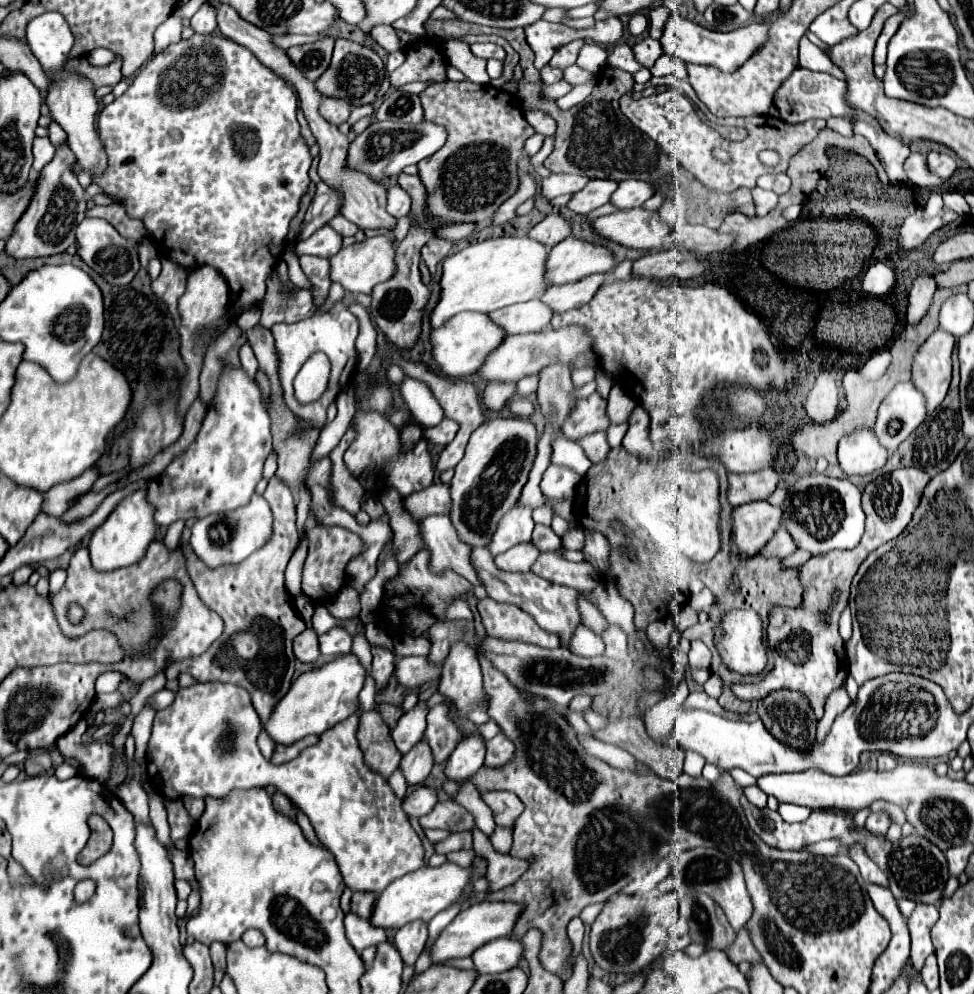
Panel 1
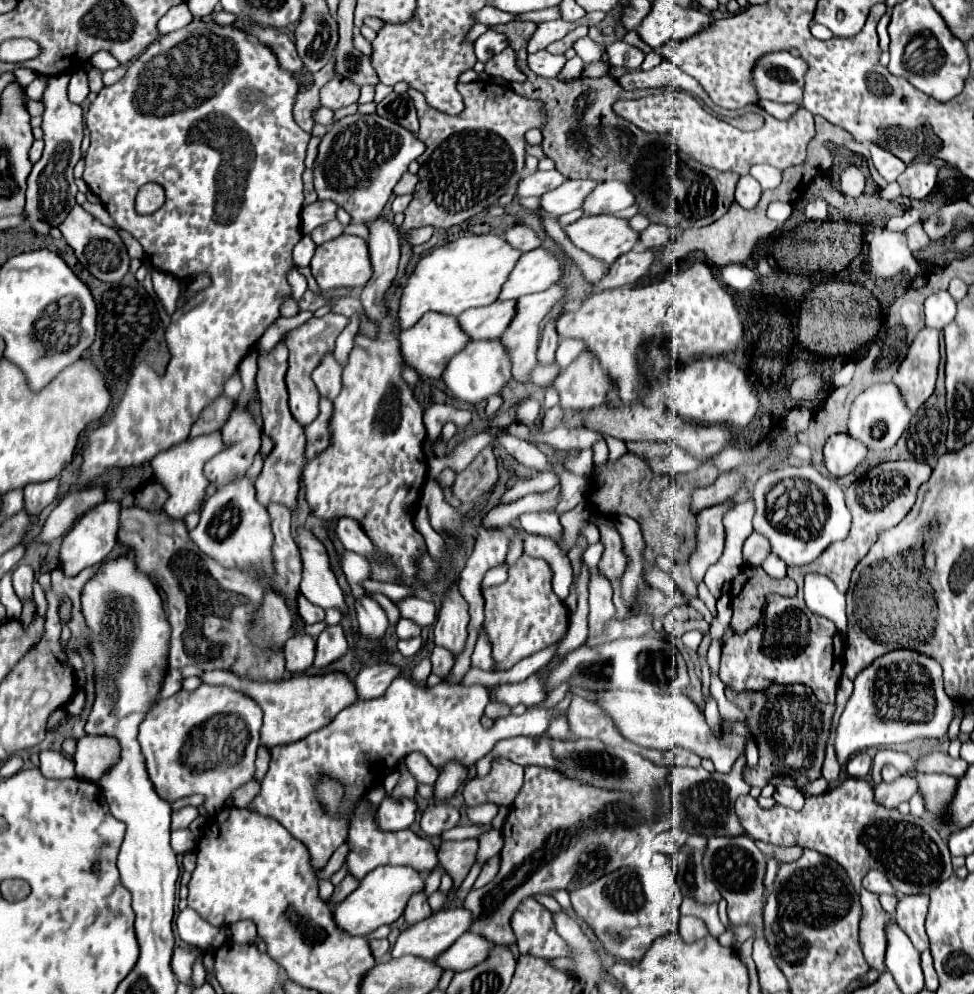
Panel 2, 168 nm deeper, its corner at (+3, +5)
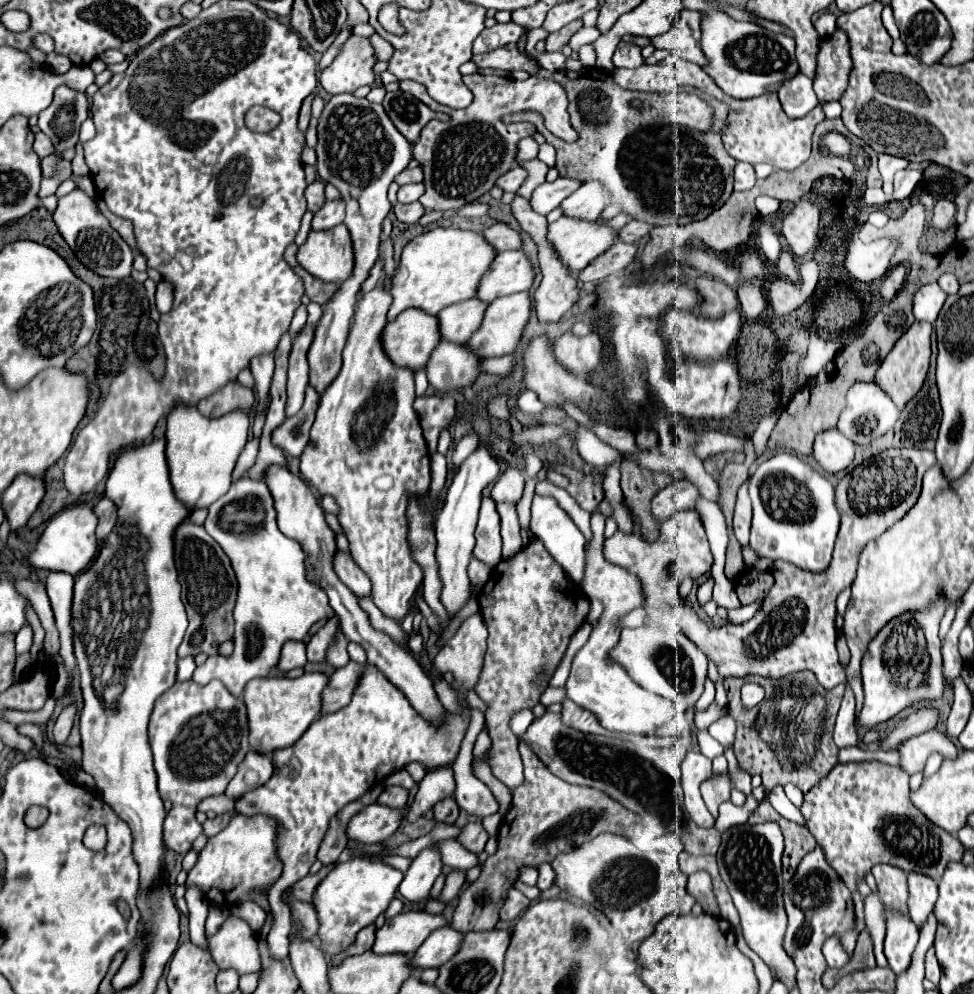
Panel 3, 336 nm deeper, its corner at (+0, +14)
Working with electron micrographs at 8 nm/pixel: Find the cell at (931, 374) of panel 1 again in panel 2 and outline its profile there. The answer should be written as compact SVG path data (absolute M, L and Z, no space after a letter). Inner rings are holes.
M923 328L913 346L909 346L905 362L901 362L893 382L905 394L907 406L917 412L927 398L935 392L937 372L939 372L939 338L941 330Z

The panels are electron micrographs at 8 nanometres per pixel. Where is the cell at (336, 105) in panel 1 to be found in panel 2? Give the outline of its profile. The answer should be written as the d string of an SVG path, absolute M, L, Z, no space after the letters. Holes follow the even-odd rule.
M333 78L321 88L321 106L339 110L343 106L349 106L357 102L359 98L359 86L353 86L353 82L345 82L345 78Z

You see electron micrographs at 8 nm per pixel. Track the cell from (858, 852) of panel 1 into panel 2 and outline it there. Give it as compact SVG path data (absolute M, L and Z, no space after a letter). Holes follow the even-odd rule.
M869 870L863 878L863 888L867 890L873 890L875 894L893 894L893 896L899 896L897 890L893 890L893 886L889 884L885 872L877 872L877 870Z

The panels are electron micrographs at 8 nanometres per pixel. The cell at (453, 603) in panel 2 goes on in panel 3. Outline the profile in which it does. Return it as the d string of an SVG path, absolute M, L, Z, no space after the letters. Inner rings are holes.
M478 445L476 451L472 451L464 463L460 465L456 477L452 479L452 485L448 487L446 501L442 511L438 513L436 519L436 539L438 539L438 549L436 549L436 559L440 563L440 577L444 581L442 589L442 601L448 609L450 615L458 613L462 605L470 597L470 579L466 575L466 567L472 559L472 549L474 549L474 529L478 521L478 509L480 509L480 499L482 499L482 489L490 485L496 477L500 475L500 463L498 459L490 453L486 445Z

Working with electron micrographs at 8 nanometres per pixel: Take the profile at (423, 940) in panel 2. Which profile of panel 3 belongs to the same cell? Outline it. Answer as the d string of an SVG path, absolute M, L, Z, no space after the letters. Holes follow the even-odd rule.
M406 911L398 913L392 919L386 919L386 923L376 929L376 939L370 951L378 955L390 955L390 953L412 953L412 949L418 949L424 943L424 937L432 933L432 929L446 925L446 919L440 915L430 915L426 911Z

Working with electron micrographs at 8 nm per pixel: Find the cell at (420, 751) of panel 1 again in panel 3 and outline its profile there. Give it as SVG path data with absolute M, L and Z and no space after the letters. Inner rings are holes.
M386 787L376 803L386 805L390 809L404 809L408 803L408 791L402 787Z

